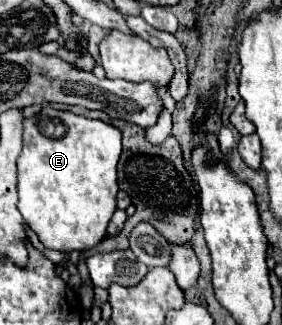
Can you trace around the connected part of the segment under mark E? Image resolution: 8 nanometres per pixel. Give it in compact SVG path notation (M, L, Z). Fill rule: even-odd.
M44 108L40 116L24 120L24 152L18 158L18 210L24 222L36 232L44 248L72 252L72 250L88 250L106 236L108 222L116 210L116 194L118 194L118 178L116 164L122 152L122 134L116 126L106 124L102 120L90 120L86 116L72 114L68 110ZM58 118L66 132L60 138L50 138L46 130L46 120Z

